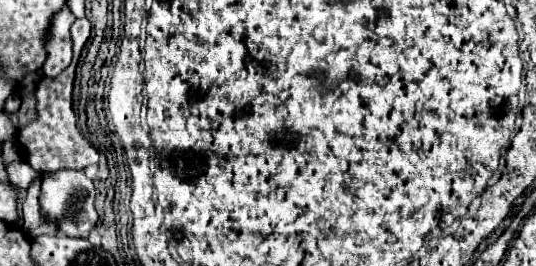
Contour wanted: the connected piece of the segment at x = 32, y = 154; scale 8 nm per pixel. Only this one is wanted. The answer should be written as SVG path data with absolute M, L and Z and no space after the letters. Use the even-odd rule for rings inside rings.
M76 19L72 25L72 43L74 43L74 61L66 69L66 73L60 73L58 77L42 77L36 89L36 107L38 107L38 121L32 121L30 125L18 129L22 131L22 149L24 157L28 157L28 163L38 173L54 173L60 169L76 169L82 171L88 165L98 163L100 155L98 151L82 137L77 125L77 116L72 109L72 81L74 81L74 69L80 57L80 51L90 35L90 21L88 19Z

